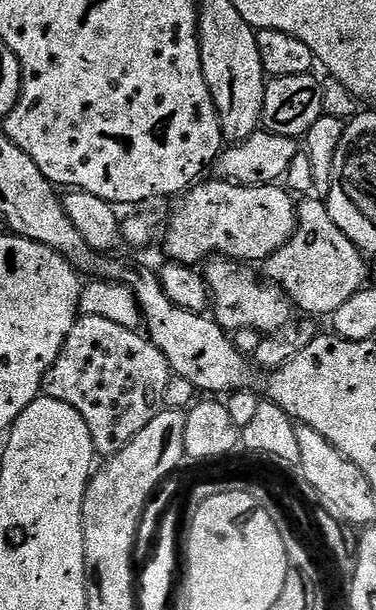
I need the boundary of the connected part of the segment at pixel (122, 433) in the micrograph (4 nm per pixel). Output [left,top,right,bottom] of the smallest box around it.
[42,314,172,456]

